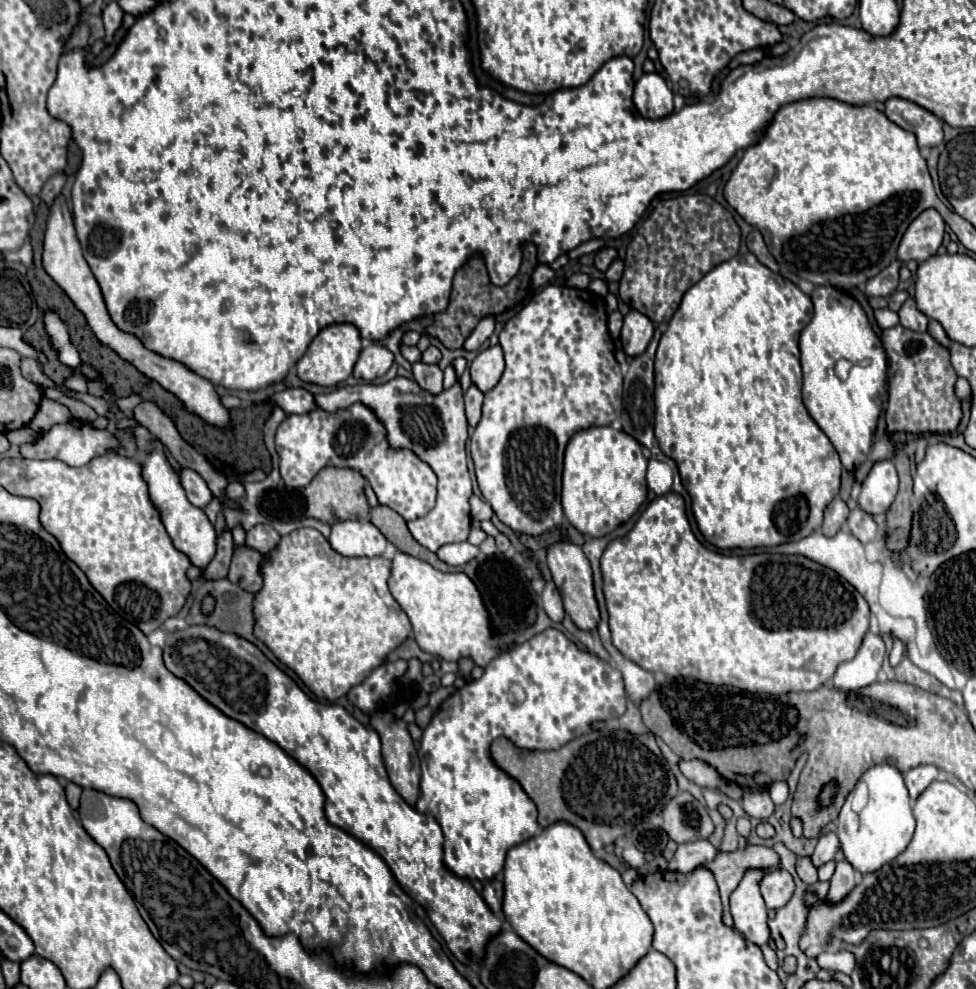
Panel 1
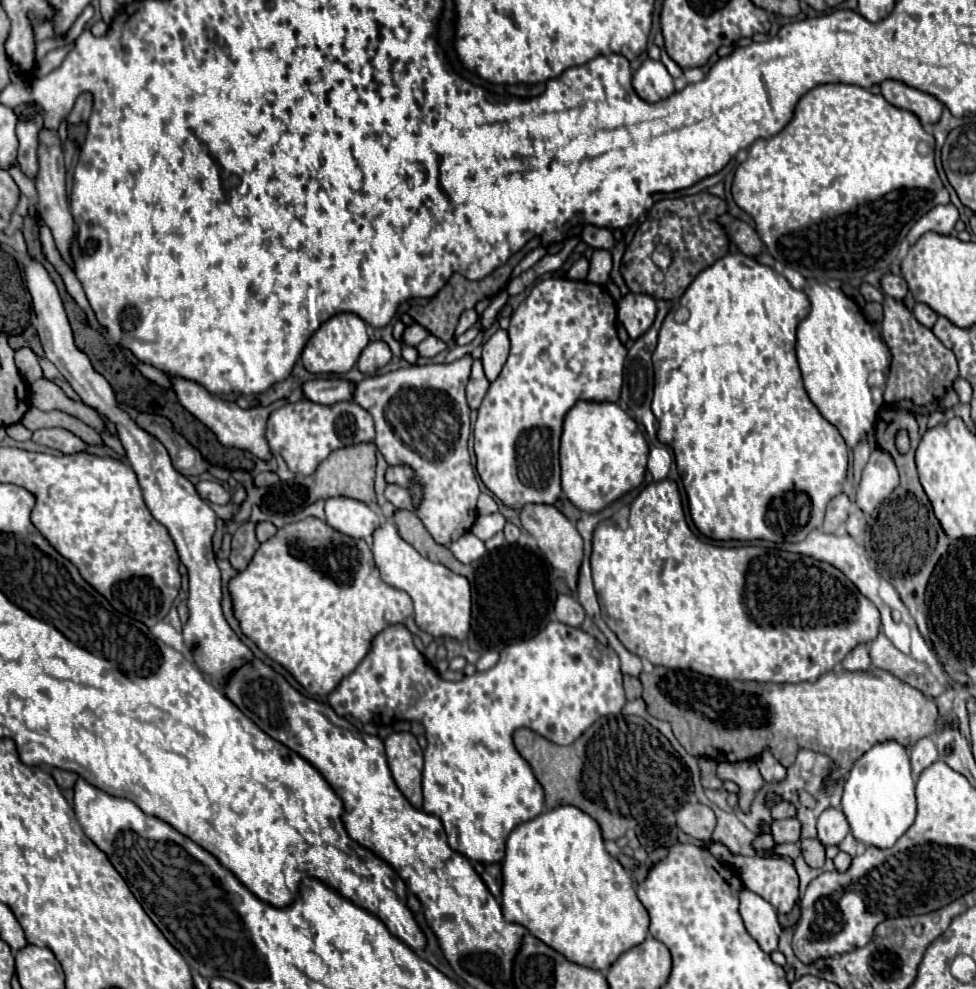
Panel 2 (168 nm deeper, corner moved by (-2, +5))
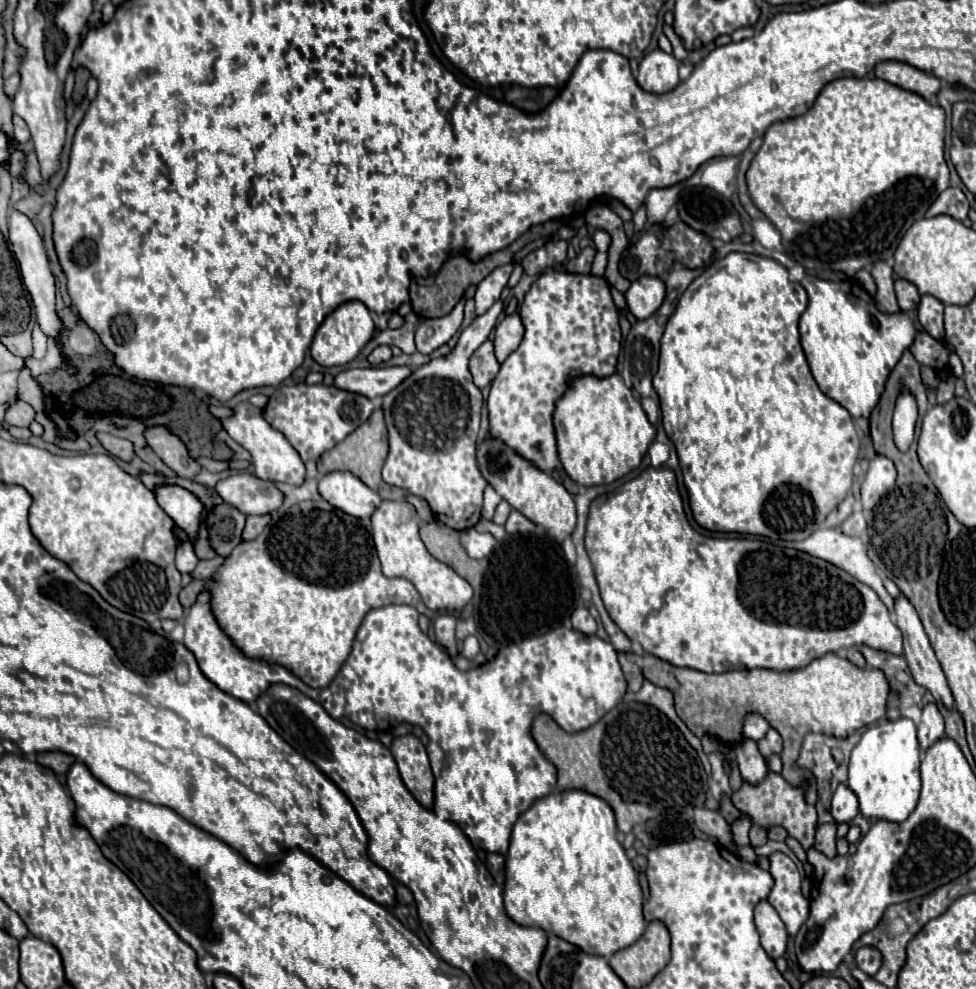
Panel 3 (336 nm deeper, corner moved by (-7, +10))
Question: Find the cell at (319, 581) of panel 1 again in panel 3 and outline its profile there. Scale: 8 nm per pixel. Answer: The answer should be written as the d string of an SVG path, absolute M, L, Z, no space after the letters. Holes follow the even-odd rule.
M325 500L301 502L291 506L283 516L273 516L273 522L255 540L239 544L235 552L225 558L213 582L193 580L183 588L179 594L181 604L191 606L203 588L211 590L211 606L219 626L247 656L277 662L311 688L327 688L327 684L331 684L343 660L351 654L355 632L369 610L387 604L417 606L421 600L409 580L383 576L373 544L371 522L353 518Z

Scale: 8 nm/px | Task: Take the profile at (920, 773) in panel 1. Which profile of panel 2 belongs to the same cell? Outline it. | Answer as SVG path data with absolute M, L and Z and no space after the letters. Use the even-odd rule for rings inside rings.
M922 737L920 741L916 741L910 747L910 763L912 763L912 775L914 775L914 779L918 779L918 775L928 765L932 765L936 759L938 759L938 753L936 753L936 745L934 745L932 737Z

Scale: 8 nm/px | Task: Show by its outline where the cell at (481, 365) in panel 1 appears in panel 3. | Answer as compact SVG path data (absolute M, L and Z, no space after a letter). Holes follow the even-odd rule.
M519 314L505 316L503 322L497 324L493 344L495 344L495 358L497 358L499 364L503 364L505 358L519 346L521 338L523 338L523 332L525 330L523 330Z

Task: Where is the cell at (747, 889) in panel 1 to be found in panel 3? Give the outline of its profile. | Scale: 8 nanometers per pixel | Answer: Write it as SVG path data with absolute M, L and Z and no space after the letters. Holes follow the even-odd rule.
M761 900L755 906L755 926L757 926L757 932L761 936L761 946L765 948L765 952L773 960L783 956L789 934L787 934L783 920L779 918L775 908L767 900Z

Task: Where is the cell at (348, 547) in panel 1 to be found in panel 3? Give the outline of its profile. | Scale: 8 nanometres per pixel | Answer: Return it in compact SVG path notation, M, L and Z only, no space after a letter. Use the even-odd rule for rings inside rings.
M331 472L319 480L319 494L341 512L355 518L371 518L381 504L377 492L367 488L351 472Z

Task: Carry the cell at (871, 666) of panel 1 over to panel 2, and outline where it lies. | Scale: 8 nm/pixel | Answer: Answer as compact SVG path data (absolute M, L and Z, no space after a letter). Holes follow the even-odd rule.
M858 645L856 649L852 649L844 657L842 665L848 671L866 671L866 669L870 669L870 655L866 653L866 645Z

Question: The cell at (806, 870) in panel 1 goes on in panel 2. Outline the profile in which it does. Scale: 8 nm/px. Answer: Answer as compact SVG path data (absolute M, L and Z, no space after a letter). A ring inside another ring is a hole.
M802 839L802 855L810 867L822 867L826 861L824 845L818 839Z

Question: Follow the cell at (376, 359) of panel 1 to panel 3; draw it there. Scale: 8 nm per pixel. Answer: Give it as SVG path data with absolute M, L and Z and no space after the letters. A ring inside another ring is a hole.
M377 346L377 348L367 356L367 360L369 360L371 366L385 364L389 358L391 358L391 346Z

